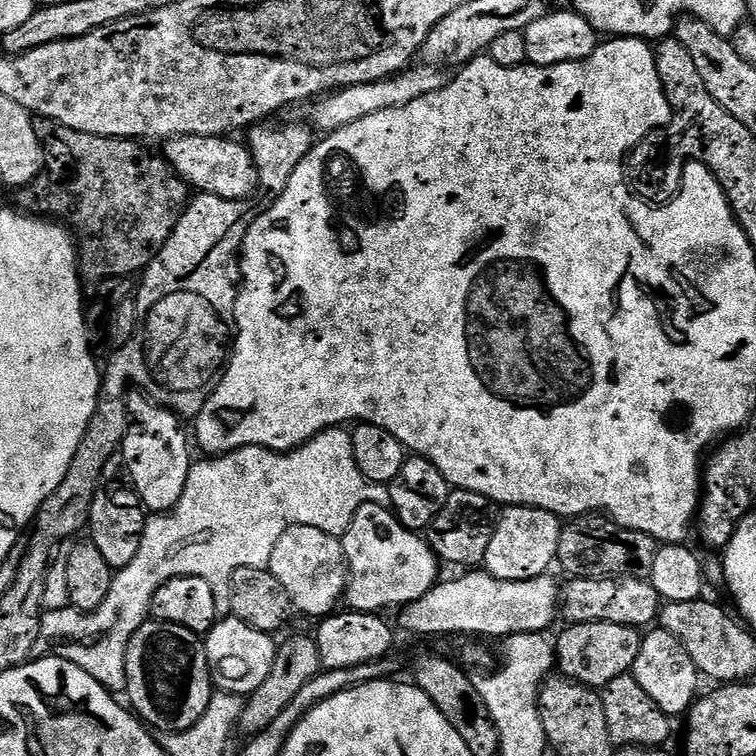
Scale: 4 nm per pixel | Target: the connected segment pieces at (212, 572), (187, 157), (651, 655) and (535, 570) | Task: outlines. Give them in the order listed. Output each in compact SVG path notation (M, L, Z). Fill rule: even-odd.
M340 426L327 428L293 452L271 452L268 448L250 446L215 458L200 459L193 463L186 478L186 490L182 490L182 498L178 498L172 511L152 514L145 519L138 555L134 557L134 562L130 562L130 566L119 569L113 575L110 594L106 594L106 602L102 602L98 610L80 612L66 606L67 585L48 586L43 596L47 611L40 617L37 653L51 654L74 662L74 666L86 670L90 678L97 680L109 692L123 693L128 686L126 650L130 646L130 638L134 638L136 631L149 619L152 599L163 584L175 576L197 576L210 582L217 613L227 618L232 615L232 579L236 571L239 568L267 568L270 554L274 554L274 546L278 546L278 538L282 538L290 526L314 526L318 530L326 530L326 534L331 536L343 537L354 514L363 504L377 504L386 508L392 503L385 485L370 484L366 478L362 478L354 462L351 435Z
M175 136L173 140L163 141L162 155L172 169L184 179L189 189L205 196L217 196L223 200L246 200L257 191L258 172L254 166L252 152L247 143L236 141L228 136Z
M659 626L643 633L638 658L630 675L638 682L638 686L642 686L642 690L646 690L646 694L650 694L650 698L654 698L654 702L658 702L658 706L670 718L677 718L676 716L680 715L683 717L696 703L701 691L699 688L702 677L694 666L694 658L686 654L682 642L678 642L674 634Z
M505 507L496 521L494 538L490 538L483 571L503 580L529 580L545 575L551 569L548 567L557 563L561 527L561 517L553 512L541 508Z

